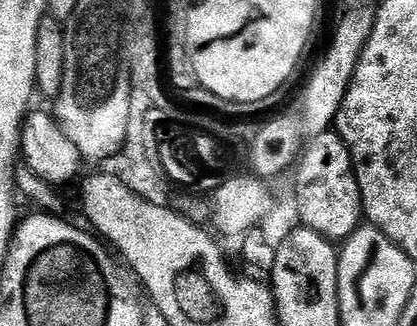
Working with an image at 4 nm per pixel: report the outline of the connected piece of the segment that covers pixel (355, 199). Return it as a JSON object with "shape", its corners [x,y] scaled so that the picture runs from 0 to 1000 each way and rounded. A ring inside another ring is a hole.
{"shape":[[[806,399],[753,414],[729,442],[710,525],[712,660],[739,706],[791,739],[825,739],[868,693],[866,583],[847,528],[847,485]]]}

